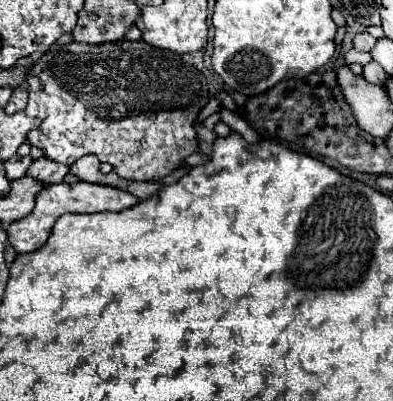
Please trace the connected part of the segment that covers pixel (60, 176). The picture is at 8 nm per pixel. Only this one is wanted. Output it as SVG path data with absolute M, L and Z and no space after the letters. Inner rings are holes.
M38 158L28 168L26 176L30 176L36 182L42 182L42 186L50 186L56 182L62 182L68 174L68 166L60 166L58 162L52 162L48 158Z

